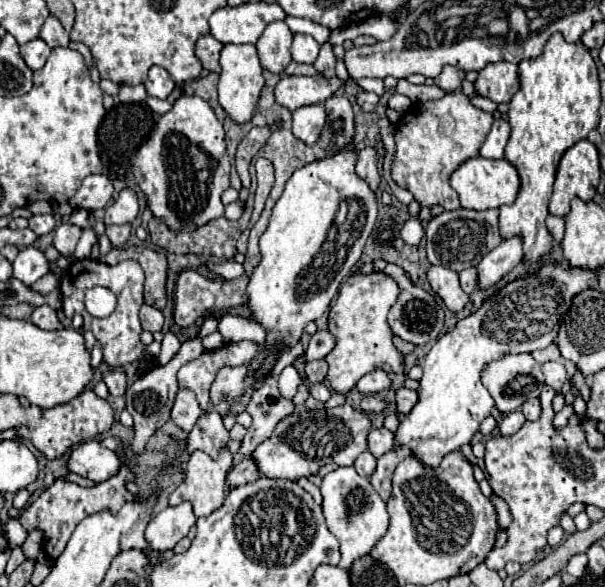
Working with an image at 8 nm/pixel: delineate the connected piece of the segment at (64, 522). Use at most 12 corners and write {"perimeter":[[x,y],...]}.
{"perimeter":[[132,466],[82,488],[56,478],[20,514],[54,562],[82,518],[116,514],[136,496]]}

